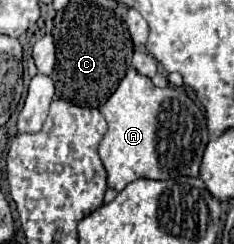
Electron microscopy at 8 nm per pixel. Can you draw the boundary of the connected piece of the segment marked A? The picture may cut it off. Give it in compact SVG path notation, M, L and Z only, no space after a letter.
M129 69L123 81L119 83L117 91L107 99L101 107L103 117L107 119L107 133L99 143L99 157L107 171L107 187L115 189L117 193L125 189L133 179L173 179L173 177L197 177L203 151L209 141L207 133L207 119L205 113L187 97L183 89L165 87L159 89L151 83L149 77L139 75L135 69Z

